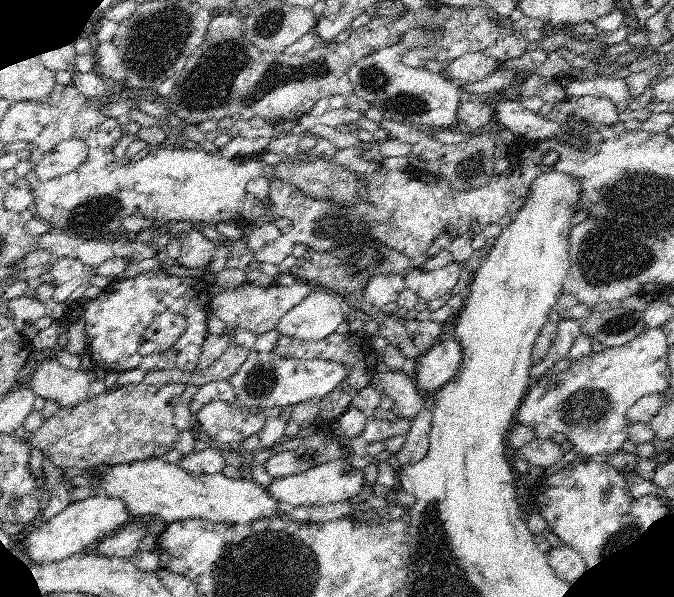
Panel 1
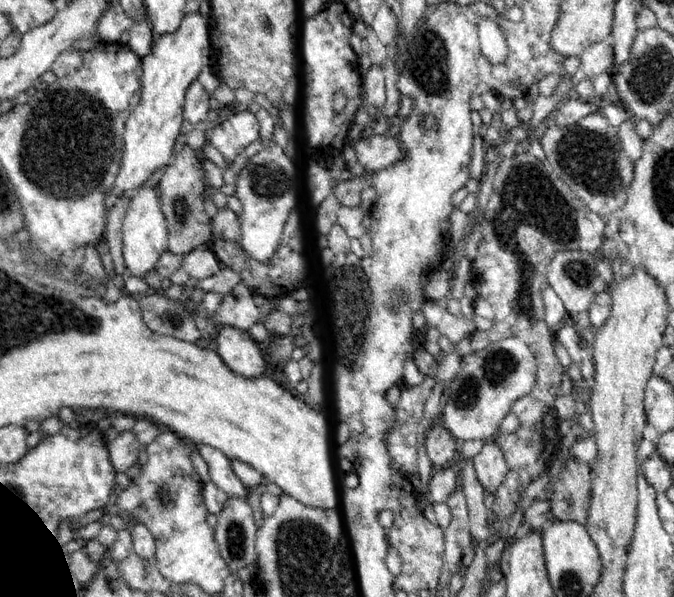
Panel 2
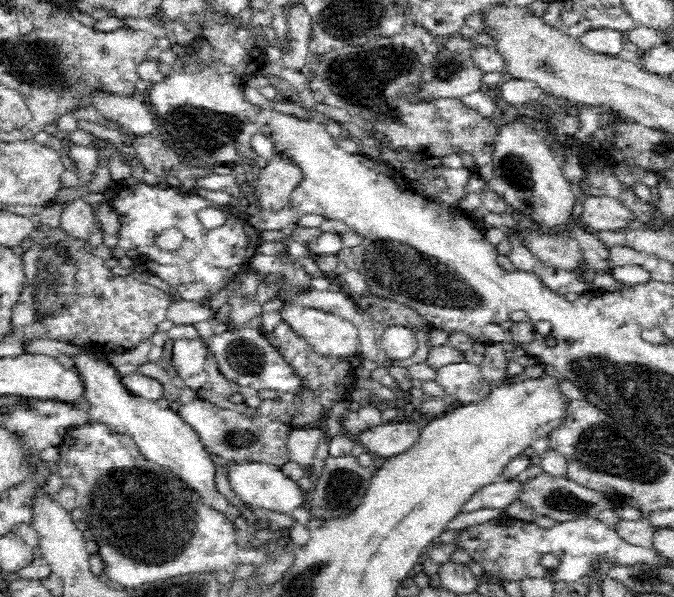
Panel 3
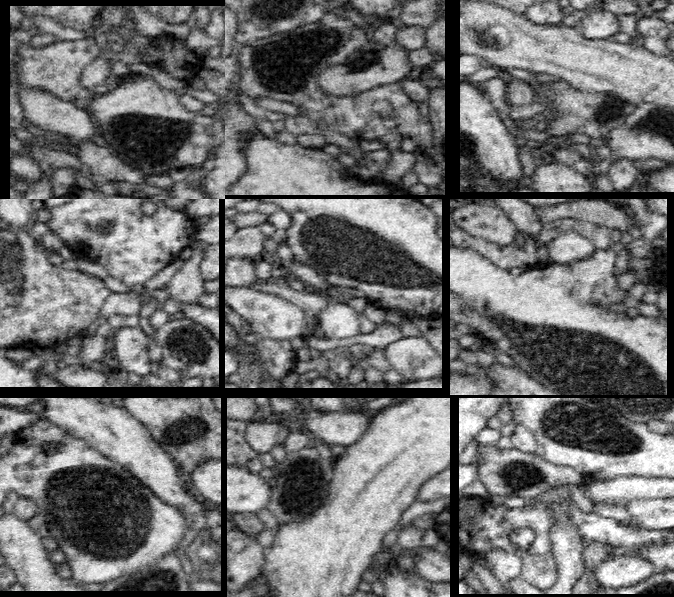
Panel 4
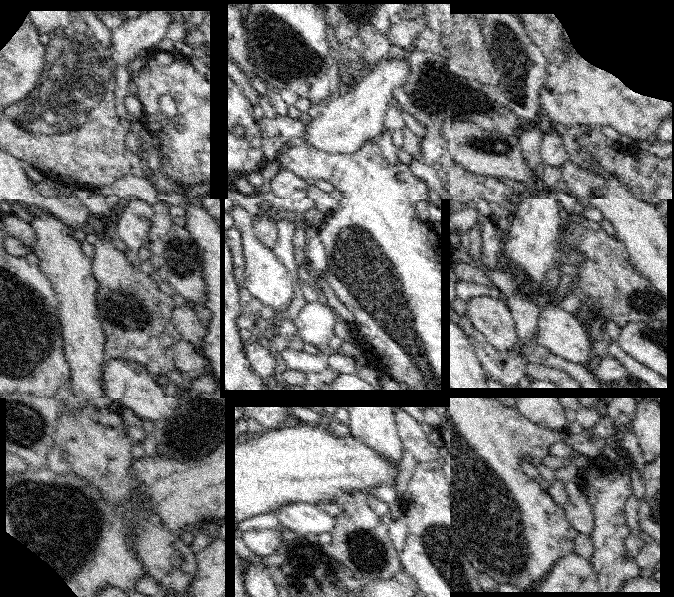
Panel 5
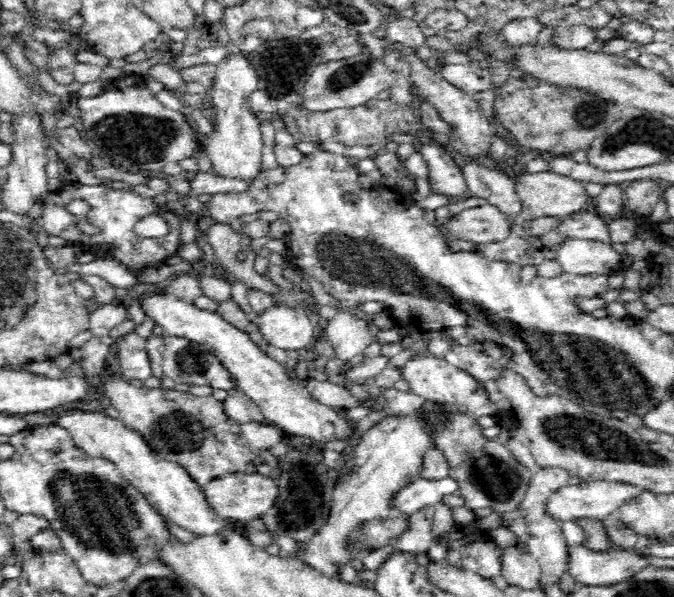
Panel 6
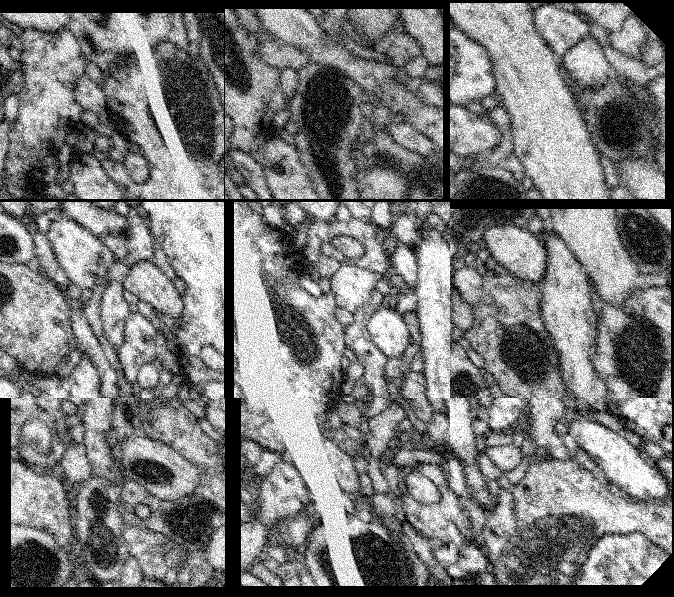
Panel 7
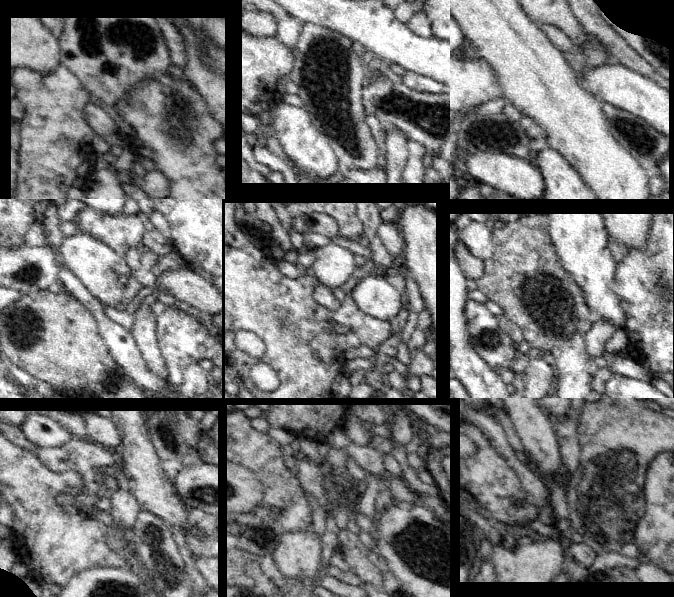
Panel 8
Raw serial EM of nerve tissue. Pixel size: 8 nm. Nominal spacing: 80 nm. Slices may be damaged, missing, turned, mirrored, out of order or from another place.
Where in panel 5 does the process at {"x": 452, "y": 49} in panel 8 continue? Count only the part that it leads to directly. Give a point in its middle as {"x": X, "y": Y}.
{"x": 218, "y": 584}

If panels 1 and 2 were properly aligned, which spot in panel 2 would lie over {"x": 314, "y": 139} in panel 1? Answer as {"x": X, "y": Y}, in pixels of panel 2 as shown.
{"x": 447, "y": 293}

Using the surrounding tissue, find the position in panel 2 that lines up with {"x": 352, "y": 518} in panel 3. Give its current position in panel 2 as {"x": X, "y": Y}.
{"x": 143, "y": 337}

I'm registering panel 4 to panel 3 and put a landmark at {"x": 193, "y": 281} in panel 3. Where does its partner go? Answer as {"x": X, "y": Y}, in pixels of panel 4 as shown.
{"x": 135, "y": 271}

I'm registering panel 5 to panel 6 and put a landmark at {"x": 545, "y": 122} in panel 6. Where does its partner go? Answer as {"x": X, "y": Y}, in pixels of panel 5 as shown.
{"x": 602, "y": 276}

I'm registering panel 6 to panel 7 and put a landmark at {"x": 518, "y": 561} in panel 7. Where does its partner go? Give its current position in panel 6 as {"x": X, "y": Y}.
{"x": 21, "y": 249}

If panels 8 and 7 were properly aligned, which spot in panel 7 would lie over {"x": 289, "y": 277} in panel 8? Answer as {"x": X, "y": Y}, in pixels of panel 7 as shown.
{"x": 306, "y": 289}

